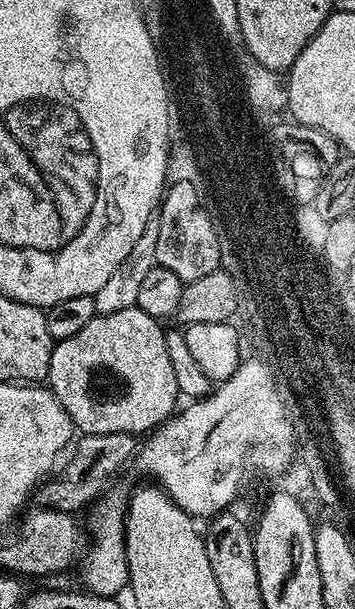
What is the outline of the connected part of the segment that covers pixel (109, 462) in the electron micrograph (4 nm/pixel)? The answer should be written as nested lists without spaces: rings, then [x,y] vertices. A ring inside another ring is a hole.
[[[127,433],[81,435],[75,443],[77,456],[62,469],[61,476],[58,479],[50,478],[40,484],[35,499],[38,499],[38,504],[53,507],[57,511],[81,513],[81,510],[83,510],[82,512],[84,512],[87,505],[106,494],[107,488],[105,486],[124,469],[125,462],[128,459],[130,462],[136,456],[138,446],[138,436],[128,435]]]

